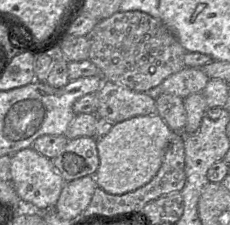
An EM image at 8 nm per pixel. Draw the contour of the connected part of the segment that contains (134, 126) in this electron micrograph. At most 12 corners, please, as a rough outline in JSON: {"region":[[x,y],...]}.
{"region":[[156,113],[97,139],[98,187],[122,195],[159,171],[172,130]]}

